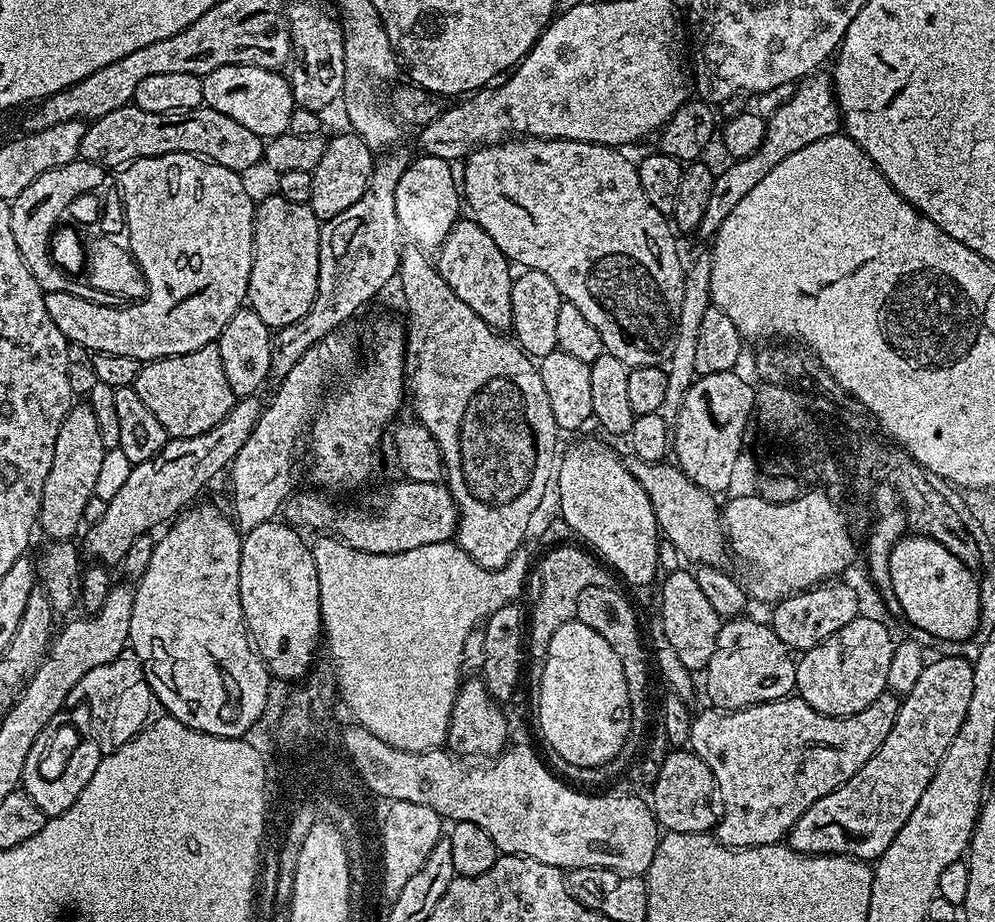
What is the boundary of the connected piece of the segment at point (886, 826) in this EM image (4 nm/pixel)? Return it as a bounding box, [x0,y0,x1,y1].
[786,656,974,862]

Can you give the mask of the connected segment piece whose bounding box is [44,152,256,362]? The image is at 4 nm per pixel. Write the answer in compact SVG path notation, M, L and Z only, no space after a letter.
M175 152L165 156L153 156L150 160L134 160L119 173L120 176L120 200L124 203L124 224L128 227L128 243L126 248L137 264L142 266L143 276L147 280L147 296L139 302L129 303L119 308L107 308L86 302L86 298L78 298L69 292L46 292L46 314L58 330L68 340L69 344L80 344L89 352L105 352L106 354L126 354L126 358L134 358L141 362L161 360L167 356L178 354L190 354L190 350L202 350L202 346L215 344L220 339L222 330L230 318L242 307L245 307L248 298L248 283L250 282L250 266L252 265L252 235L254 234L254 222L256 210L254 199L248 193L244 185L245 177L241 173L230 170L226 166L218 166L202 156L191 156Z

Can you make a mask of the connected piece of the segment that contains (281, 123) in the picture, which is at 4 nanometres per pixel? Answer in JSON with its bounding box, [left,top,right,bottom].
[202,66,296,138]

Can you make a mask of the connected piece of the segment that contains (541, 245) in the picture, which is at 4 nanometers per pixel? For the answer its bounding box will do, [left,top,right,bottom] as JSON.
[462,136,685,369]

